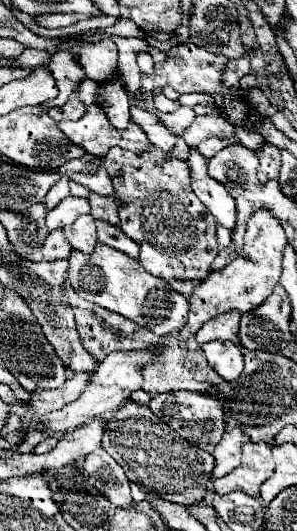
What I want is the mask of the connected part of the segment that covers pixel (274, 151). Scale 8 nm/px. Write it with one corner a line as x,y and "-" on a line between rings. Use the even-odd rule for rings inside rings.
261,146
257,150
257,154
259,154
259,160
261,160
257,178
261,182
277,180
279,170
281,170
281,154
279,154
279,148
275,148
275,146

